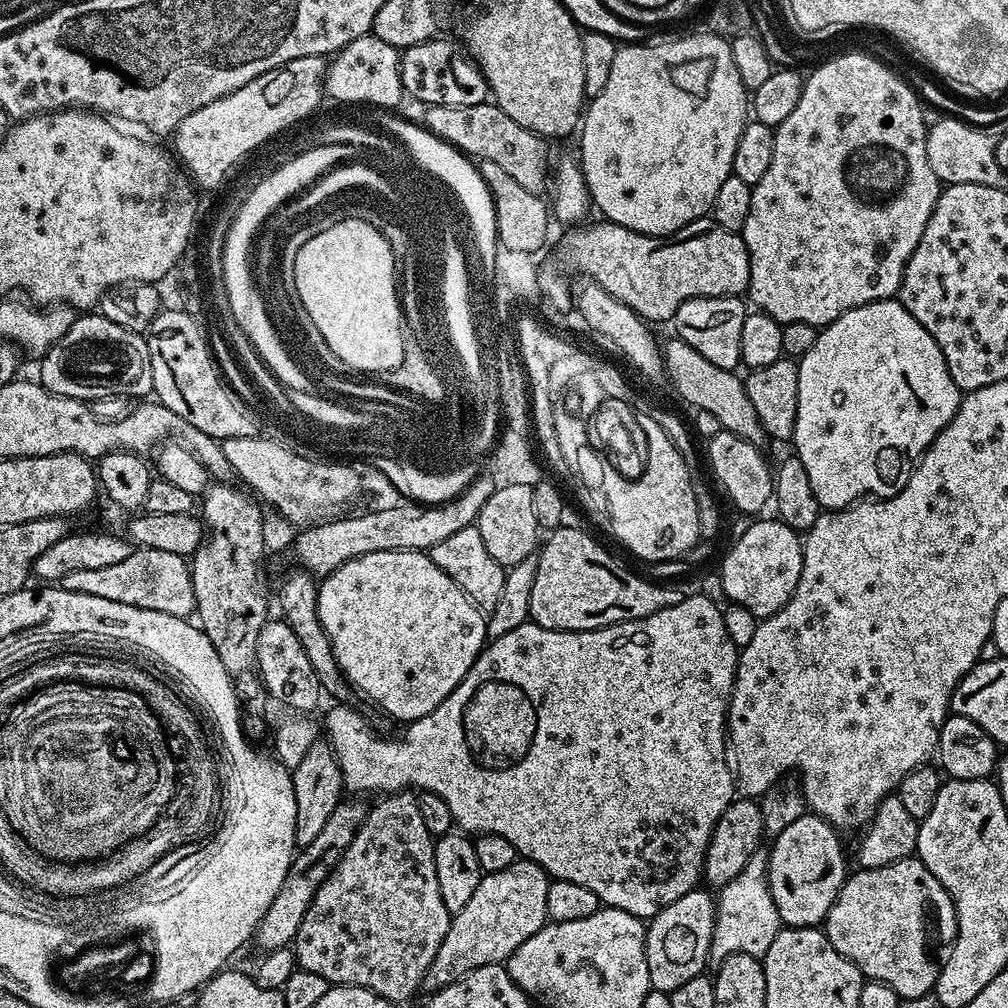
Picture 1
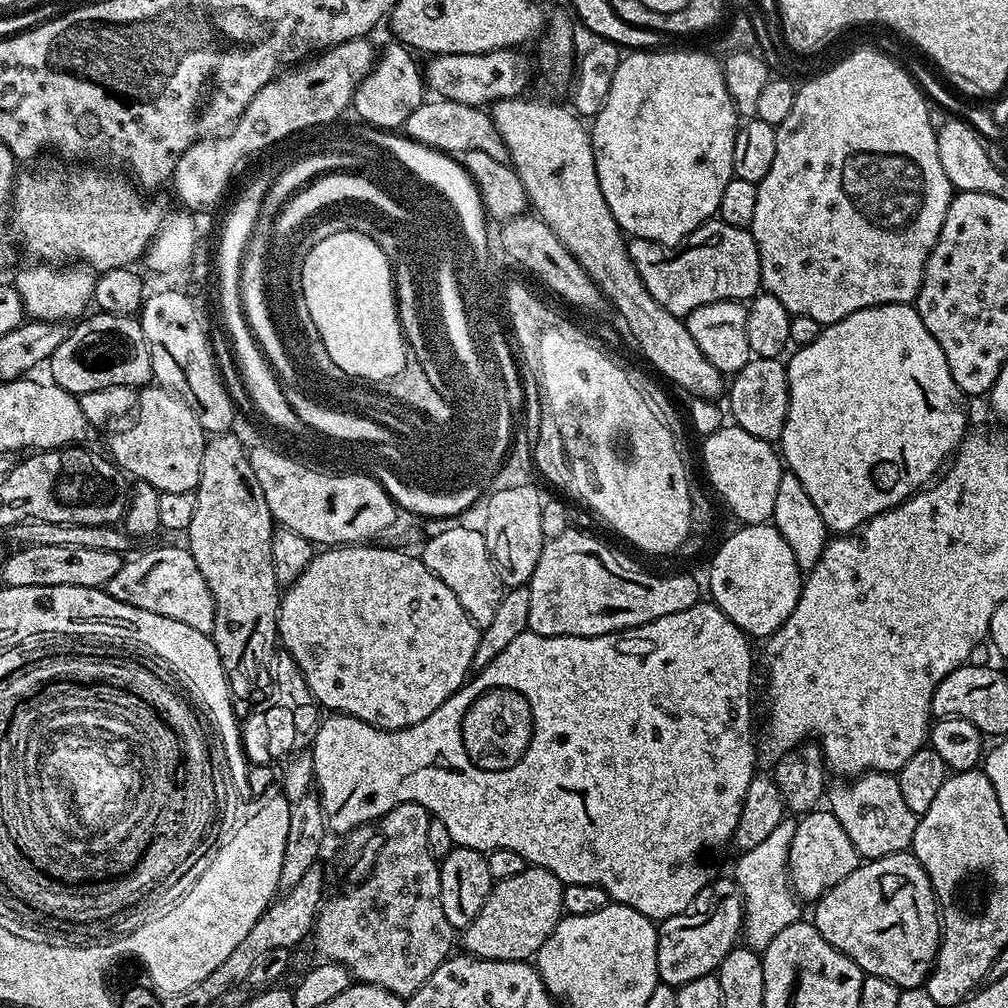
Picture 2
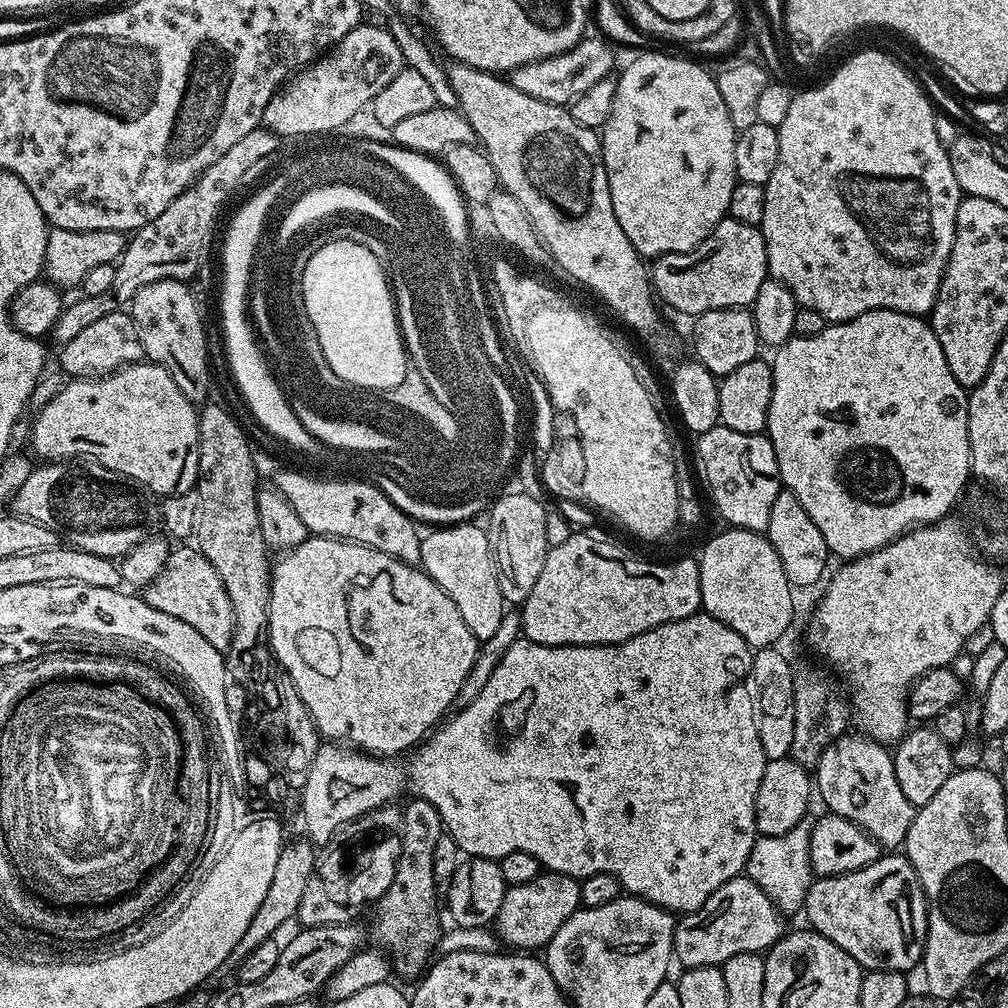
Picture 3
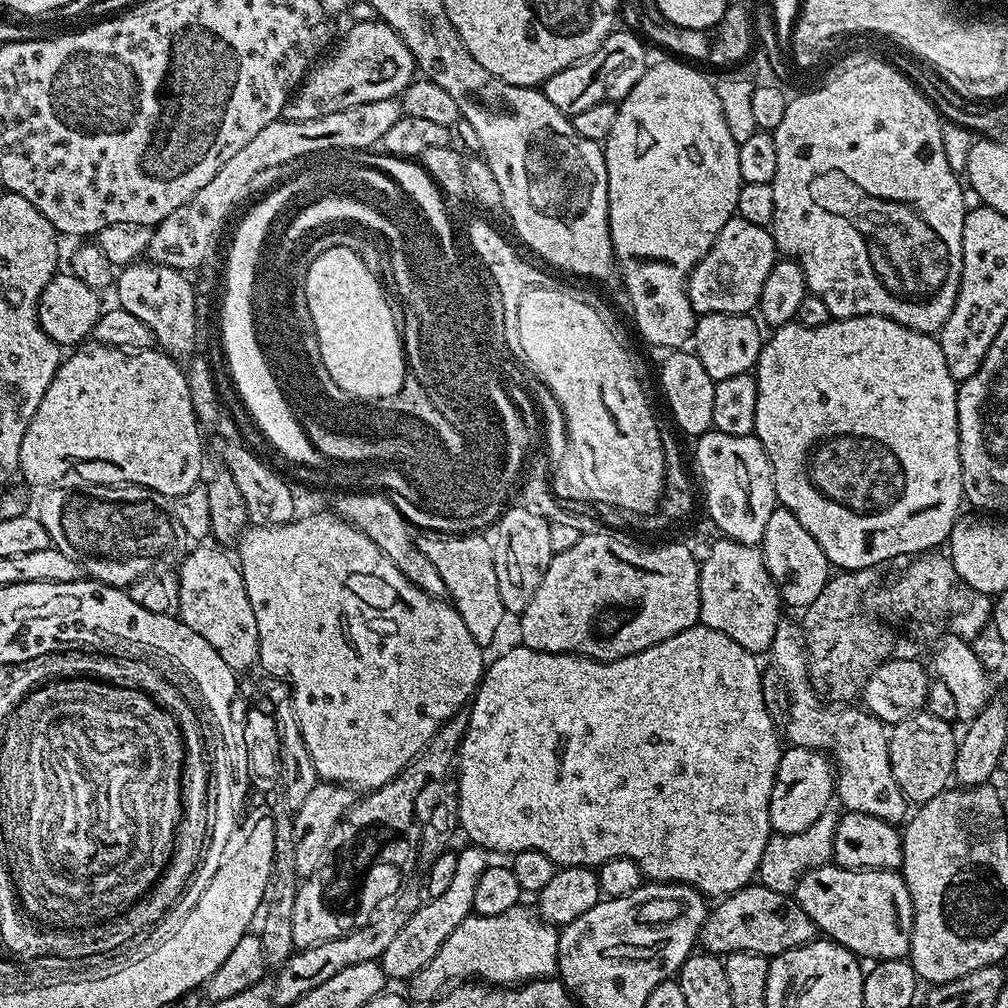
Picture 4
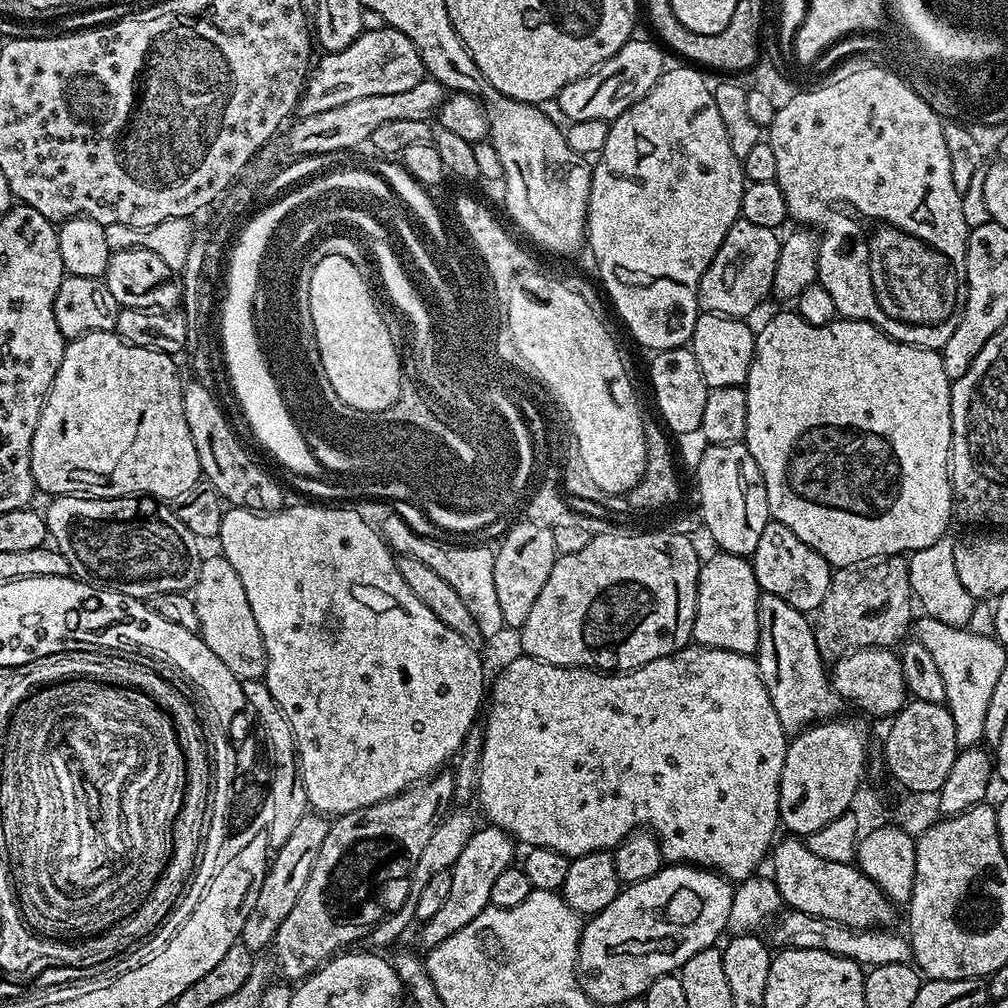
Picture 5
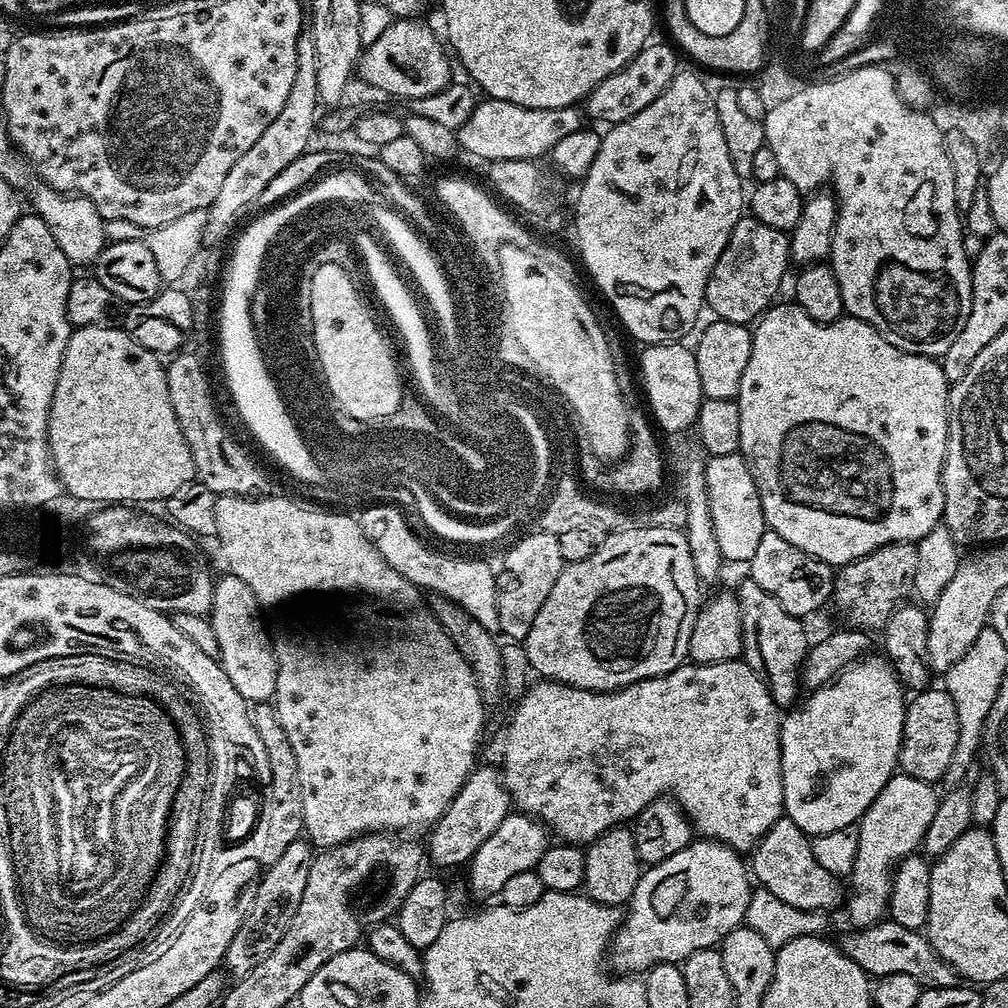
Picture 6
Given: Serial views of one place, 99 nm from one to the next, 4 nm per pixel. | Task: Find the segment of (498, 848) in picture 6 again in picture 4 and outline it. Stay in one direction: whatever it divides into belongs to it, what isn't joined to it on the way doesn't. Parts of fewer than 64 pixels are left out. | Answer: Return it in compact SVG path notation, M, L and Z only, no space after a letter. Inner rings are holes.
M467 847L456 852L458 867L454 870L450 887L443 894L425 899L414 918L410 918L410 922L402 926L398 938L394 938L394 942L390 942L390 946L386 946L386 950L380 955L378 963L389 981L411 980L414 974L418 974L418 970L422 970L422 966L426 966L426 962L430 962L430 958L434 958L434 954L438 954L438 950L442 950L442 942L446 942L446 938L454 934L455 928L467 916L473 915L474 890L478 886L478 878L482 878L484 871L490 867L490 856L483 848Z

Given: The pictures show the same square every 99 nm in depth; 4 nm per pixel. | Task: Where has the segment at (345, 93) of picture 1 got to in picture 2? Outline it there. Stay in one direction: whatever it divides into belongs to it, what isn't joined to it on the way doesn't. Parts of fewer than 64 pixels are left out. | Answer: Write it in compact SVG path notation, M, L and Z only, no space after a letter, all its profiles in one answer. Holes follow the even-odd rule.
M392 42L392 45L389 46L388 49L385 50L385 52L382 52L382 55L377 59L376 63L372 66L372 71L368 73L367 76L364 77L363 80L360 81L359 84L356 85L356 93L352 95L352 102L351 107L354 109L356 108L356 112L358 115L361 116L362 119L365 120L368 124L373 124L376 128L394 128L390 130L396 130L399 129L403 124L406 122L406 118L410 118L410 114L414 114L414 110L418 110L418 106L420 104L423 104L426 99L426 81L422 75L422 68L421 65L416 65L417 57L413 55L411 51L405 45L399 43L399 42Z

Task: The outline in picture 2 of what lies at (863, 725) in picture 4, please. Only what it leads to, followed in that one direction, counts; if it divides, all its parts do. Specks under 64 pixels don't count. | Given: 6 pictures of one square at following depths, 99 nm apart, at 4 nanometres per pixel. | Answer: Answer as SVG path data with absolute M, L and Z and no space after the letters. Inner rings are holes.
M861 772L847 782L836 783L840 784L827 789L826 804L834 818L842 822L842 830L846 830L850 842L854 842L854 850L859 856L865 861L877 860L911 849L918 818L902 799L902 790L898 790L893 773Z

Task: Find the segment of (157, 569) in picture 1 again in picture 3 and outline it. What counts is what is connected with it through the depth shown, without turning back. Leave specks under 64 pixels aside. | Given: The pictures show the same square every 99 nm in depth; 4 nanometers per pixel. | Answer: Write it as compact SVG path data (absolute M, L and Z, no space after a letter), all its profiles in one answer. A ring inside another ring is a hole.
M180 546L169 551L166 566L150 583L142 589L142 598L154 610L162 610L162 614L170 614L170 618L178 618L178 622L186 622L186 626L194 626L210 646L219 652L227 653L234 634L234 610L230 606L230 598L226 594L226 586L222 586L222 578L218 578L218 570L210 566L210 562L195 546Z

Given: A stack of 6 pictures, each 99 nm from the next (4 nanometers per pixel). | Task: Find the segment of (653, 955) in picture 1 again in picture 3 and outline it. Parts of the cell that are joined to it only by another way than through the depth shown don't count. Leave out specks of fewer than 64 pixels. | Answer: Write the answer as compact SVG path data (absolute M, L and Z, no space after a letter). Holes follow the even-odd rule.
M747 874L735 876L730 882L718 886L718 890L714 890L714 894L710 894L710 898L706 898L706 902L702 902L702 906L697 912L681 915L677 919L672 943L675 963L677 965L680 963L681 969L722 966L727 960L734 958L734 954L767 953L768 949L773 948L784 935L786 931L784 920L785 917L774 906L774 902L770 902L770 898L766 898L766 894L762 894L760 887Z

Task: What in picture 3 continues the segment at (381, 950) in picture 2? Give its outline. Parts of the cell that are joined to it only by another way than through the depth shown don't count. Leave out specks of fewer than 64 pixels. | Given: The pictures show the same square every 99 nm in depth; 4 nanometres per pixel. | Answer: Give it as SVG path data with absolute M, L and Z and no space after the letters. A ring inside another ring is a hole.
M419 798L409 801L402 808L402 823L398 833L400 857L391 873L388 889L374 905L376 925L372 932L376 935L375 947L383 950L394 961L395 975L397 972L400 976L419 977L429 967L433 959L432 948L434 952L442 935L440 916L436 913L438 886L434 882L434 846L438 846L444 824L438 810L434 810L430 802Z

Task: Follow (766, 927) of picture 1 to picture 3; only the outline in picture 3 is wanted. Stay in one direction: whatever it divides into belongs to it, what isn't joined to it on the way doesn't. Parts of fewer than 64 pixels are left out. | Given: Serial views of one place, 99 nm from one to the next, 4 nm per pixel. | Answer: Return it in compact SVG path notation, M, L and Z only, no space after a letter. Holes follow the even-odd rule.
M805 818L794 826L794 830L786 830L786 834L773 836L757 835L754 846L750 850L750 858L746 874L774 902L781 914L799 913L806 902L806 894L810 890L814 873L810 862L810 834L813 821Z

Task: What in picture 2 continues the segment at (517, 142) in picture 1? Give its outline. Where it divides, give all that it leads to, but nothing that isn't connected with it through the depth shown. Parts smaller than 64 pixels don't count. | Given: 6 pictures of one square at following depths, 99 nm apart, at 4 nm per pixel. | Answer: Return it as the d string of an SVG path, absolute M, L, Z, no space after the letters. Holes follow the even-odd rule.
M428 98L418 106L418 110L414 110L414 114L410 114L410 118L406 118L402 132L414 142L425 144L427 148L435 148L438 152L463 154L470 150L482 150L482 154L490 154L490 158L508 160L508 150L491 115L480 106L443 98Z

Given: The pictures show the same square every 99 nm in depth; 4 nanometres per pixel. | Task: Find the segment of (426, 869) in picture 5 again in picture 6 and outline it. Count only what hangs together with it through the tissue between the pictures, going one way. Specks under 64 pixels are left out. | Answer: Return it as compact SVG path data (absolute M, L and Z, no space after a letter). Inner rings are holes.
M477 766L466 778L466 782L458 790L458 794L450 802L450 806L432 825L427 833L426 856L440 868L456 868L467 865L473 854L498 830L502 818L510 814L513 807L512 797L504 784L501 769Z

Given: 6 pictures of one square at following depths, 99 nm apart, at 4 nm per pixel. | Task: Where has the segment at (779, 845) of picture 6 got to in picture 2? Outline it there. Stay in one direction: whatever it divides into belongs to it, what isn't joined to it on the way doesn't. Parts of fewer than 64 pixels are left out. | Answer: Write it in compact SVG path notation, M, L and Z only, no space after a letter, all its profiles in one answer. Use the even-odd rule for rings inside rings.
M911 851L890 854L886 858L878 858L877 860L861 863L860 867L855 868L849 876L842 878L842 882L838 882L830 890L823 892L819 900L815 901L813 908L816 909L813 910L810 920L811 923L815 924L818 934L822 934L822 938L826 938L826 942L830 942L830 946L834 946L842 954L846 954L846 958L853 960L865 974L886 978L890 982L897 984L901 989L919 988L927 981L928 974L931 972L933 964L936 963L936 952L940 949L940 910L936 903L936 895L932 889L930 878Z

